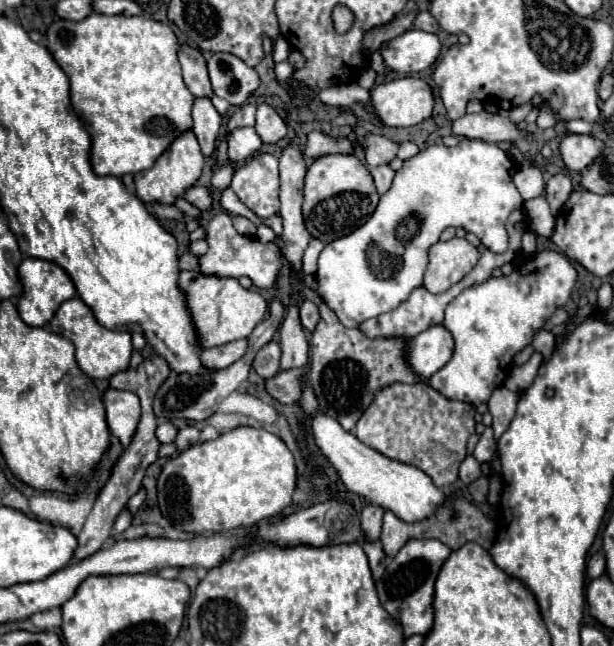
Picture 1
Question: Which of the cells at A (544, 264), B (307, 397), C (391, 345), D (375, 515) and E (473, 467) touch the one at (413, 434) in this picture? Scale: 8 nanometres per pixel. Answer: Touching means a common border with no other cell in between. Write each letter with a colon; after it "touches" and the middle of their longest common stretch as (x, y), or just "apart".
A: touches (450, 398)
B: touches (399, 460)
C: touches (375, 394)
D: apart
E: touches (460, 465)

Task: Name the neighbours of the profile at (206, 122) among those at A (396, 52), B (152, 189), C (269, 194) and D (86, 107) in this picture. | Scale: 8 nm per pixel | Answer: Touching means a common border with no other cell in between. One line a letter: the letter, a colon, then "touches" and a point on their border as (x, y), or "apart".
A: apart
B: touches (199, 144)
C: apart
D: touches (191, 113)

